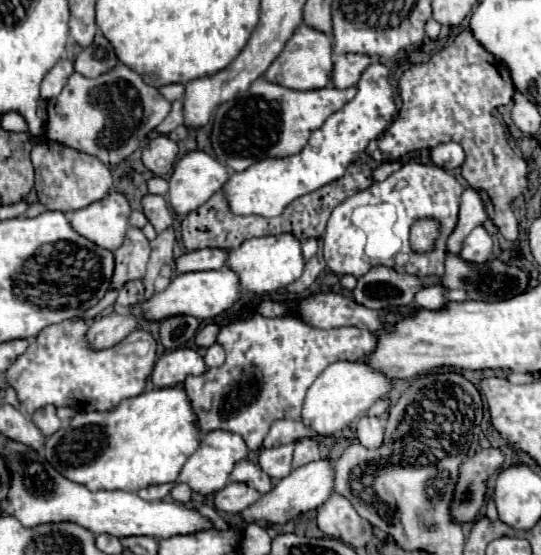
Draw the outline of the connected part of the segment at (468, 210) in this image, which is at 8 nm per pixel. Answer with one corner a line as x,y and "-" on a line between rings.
466,187
462,199
460,199
460,215
458,215
458,223
456,223
456,231
452,231
452,235
448,237
447,251
452,255
458,255
460,251
460,243
462,239
478,225
482,225
488,219
484,203
480,199
480,195
472,189

